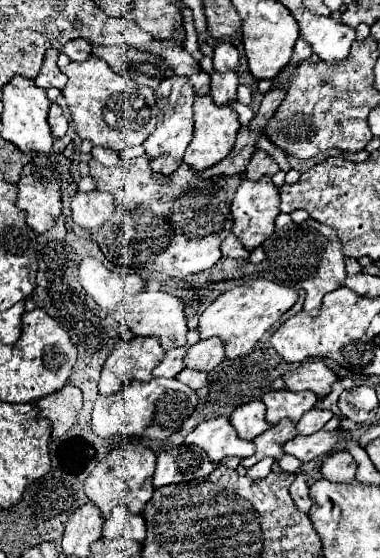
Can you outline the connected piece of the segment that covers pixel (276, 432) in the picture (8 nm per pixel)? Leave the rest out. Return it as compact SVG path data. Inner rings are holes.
M282 419L280 423L272 425L268 431L264 431L262 435L258 435L254 439L254 445L256 445L256 453L252 457L246 457L242 459L242 465L248 469L252 467L254 463L258 463L260 459L264 457L282 457L284 451L284 443L290 441L292 437L296 437L298 431L296 431L296 423L290 421L290 419Z

